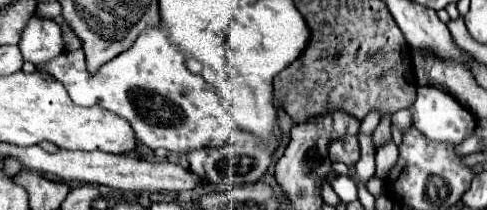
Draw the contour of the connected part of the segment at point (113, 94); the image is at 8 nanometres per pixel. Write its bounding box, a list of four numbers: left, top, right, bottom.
[39,25,237,153]

